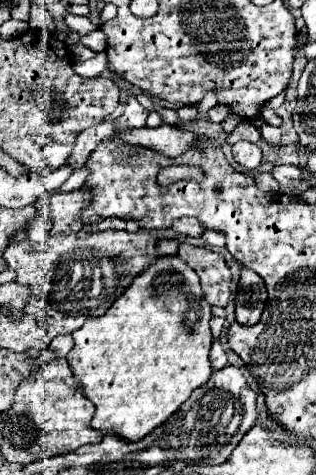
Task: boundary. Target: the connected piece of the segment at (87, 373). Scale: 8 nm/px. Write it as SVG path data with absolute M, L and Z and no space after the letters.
M175 254L173 258L155 258L149 270L133 278L131 286L103 316L87 318L85 324L73 332L75 346L69 352L69 366L81 382L85 396L97 408L91 428L107 434L121 434L121 438L137 442L165 422L195 388L209 380L209 348L213 342L209 328L211 316L211 306L205 302L197 274Z

